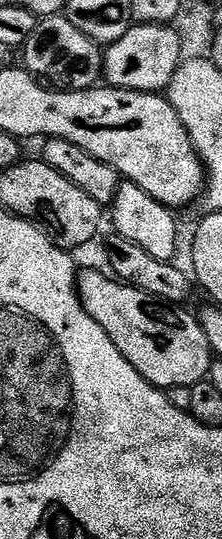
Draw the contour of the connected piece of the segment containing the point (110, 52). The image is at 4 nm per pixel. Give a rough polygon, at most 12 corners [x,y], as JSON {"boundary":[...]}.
{"boundary":[[135,24],[104,49],[104,81],[158,93],[172,85],[180,36]]}

